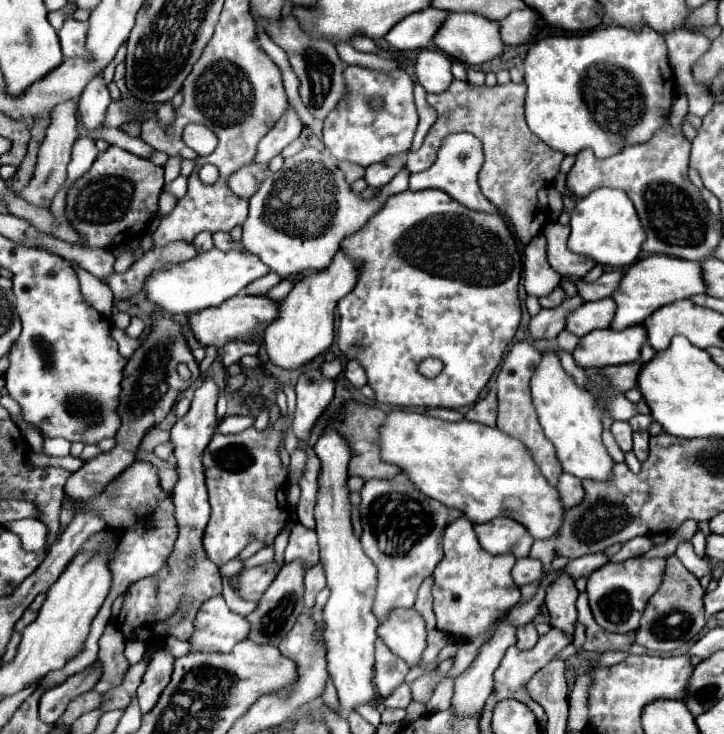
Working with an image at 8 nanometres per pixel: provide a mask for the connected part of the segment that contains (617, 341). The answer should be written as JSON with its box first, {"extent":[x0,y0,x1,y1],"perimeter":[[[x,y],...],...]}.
{"extent":[574,325,646,367],"perimeter":[[[632,325],[624,331],[598,329],[582,337],[574,359],[580,367],[608,367],[612,363],[632,363],[632,361],[600,361],[600,359],[640,359],[642,345],[646,343],[644,325]]]}

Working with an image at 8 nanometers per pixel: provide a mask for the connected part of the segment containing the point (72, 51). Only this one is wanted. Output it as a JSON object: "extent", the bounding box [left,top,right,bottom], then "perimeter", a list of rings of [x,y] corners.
{"extent":[60,19,88,57],"perimeter":[[[68,19],[64,27],[60,29],[60,45],[64,57],[86,57],[86,33],[88,33],[88,21],[76,21]]]}

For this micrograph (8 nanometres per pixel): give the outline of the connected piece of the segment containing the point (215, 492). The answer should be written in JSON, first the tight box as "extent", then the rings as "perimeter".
{"extent":[204,417,290,567],"perimeter":[[[284,417],[264,431],[250,427],[236,435],[216,433],[204,451],[204,475],[212,505],[204,533],[204,549],[218,567],[238,557],[252,539],[262,539],[272,545],[288,519],[286,487],[290,467],[282,465],[278,453],[282,429],[286,429]]]}

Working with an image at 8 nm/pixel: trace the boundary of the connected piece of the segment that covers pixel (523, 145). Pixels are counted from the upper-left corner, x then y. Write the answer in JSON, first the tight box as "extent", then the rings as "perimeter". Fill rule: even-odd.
{"extent":[406,79,564,245],"perimeter":[[[456,79],[448,87],[448,91],[438,95],[426,95],[428,103],[436,109],[438,119],[428,131],[424,145],[416,153],[406,153],[406,167],[410,169],[410,173],[428,169],[437,158],[442,139],[452,133],[468,131],[476,135],[484,151],[484,163],[478,173],[480,191],[490,203],[494,203],[500,209],[512,233],[524,245],[528,245],[548,221],[548,209],[546,207],[542,209],[538,203],[538,189],[548,187],[552,183],[564,155],[552,151],[528,129],[524,119],[524,97],[526,97],[524,83],[476,87]],[[544,157],[554,157],[554,159],[544,159]]]}

